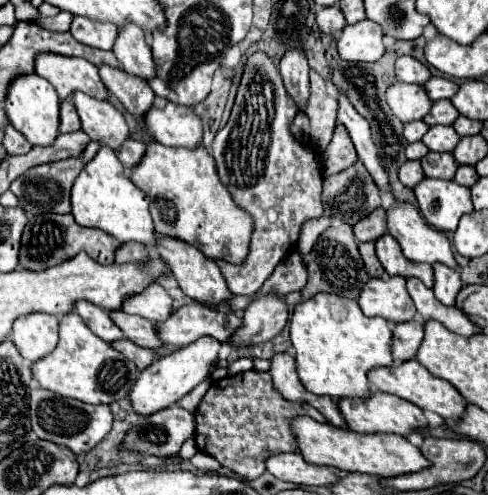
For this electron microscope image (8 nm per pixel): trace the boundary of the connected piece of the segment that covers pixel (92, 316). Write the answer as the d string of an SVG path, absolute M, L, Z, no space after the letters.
M78 301L76 313L84 319L84 323L88 325L88 329L92 333L96 333L100 339L104 339L108 343L118 341L118 339L124 337L120 327L110 319L110 315L104 309L98 309L96 305L86 303L86 301Z

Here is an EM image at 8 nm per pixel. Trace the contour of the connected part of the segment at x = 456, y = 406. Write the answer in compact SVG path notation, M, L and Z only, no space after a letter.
M410 359L402 365L392 365L390 369L386 369L386 367L374 369L374 373L370 373L370 385L374 391L384 391L384 393L396 395L400 399L406 399L406 401L418 405L420 409L434 411L450 423L456 423L458 417L462 417L466 411L466 399L458 393L458 389L452 387L450 383L446 383L444 379L430 375L428 369L422 363L418 363L416 359Z

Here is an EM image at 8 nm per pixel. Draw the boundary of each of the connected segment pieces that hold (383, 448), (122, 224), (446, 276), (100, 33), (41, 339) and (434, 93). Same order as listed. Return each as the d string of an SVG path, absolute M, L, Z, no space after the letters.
M296 417L292 421L292 431L298 439L300 453L306 457L306 461L314 465L328 465L328 467L336 467L348 473L376 475L380 479L416 473L416 471L430 467L430 461L420 453L420 449L410 445L404 437L394 437L388 433L362 435L350 429L332 427L330 423L312 421L310 417Z
M100 149L96 157L82 169L72 187L72 215L82 227L96 227L122 243L142 243L144 247L156 247L156 231L148 211L148 197L130 181L128 169L118 161L110 149Z
M442 263L434 265L434 295L442 305L450 305L454 307L456 303L456 295L462 289L462 281L460 281L460 273L456 269L450 269Z
M74 19L74 25L70 27L70 33L74 35L76 41L110 51L114 47L114 41L118 37L118 27L116 25L102 25L98 21L86 21L86 19Z
M46 313L20 317L10 339L28 363L36 363L58 345L58 319Z
M430 77L424 83L424 89L432 101L440 101L440 99L452 99L454 93L458 91L458 85L444 77Z

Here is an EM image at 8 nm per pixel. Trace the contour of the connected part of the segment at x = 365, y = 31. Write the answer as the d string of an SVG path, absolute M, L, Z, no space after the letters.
M368 19L346 25L338 37L338 55L344 61L378 61L384 55L382 29Z

